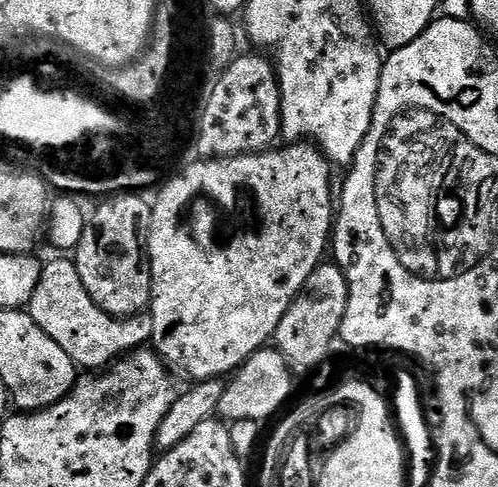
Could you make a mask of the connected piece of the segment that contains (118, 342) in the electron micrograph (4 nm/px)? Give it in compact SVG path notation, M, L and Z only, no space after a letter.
M57 257L50 263L46 262L41 268L39 285L35 288L35 297L31 297L27 308L27 314L33 318L35 325L71 357L71 361L77 364L81 369L105 369L117 362L118 359L129 354L130 351L136 351L144 348L153 338L153 319L148 313L139 315L130 315L128 319L119 319L115 315L108 315L87 293L83 281L79 277L79 269L76 262L69 257Z

